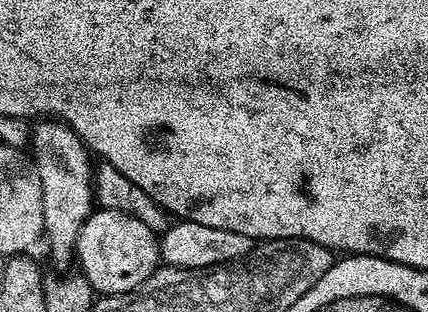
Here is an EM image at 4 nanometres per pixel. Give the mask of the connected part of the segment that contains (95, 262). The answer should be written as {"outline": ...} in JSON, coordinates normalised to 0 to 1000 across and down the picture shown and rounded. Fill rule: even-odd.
{"outline":[[[222,670],[210,702],[194,718],[182,760],[178,840],[187,856],[187,875],[206,897],[206,910],[231,946],[287,942],[308,936],[374,849],[374,776],[362,750],[350,740],[346,718],[327,718],[297,686],[283,686],[276,673]]]}

